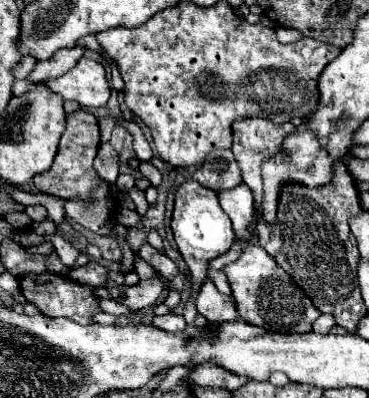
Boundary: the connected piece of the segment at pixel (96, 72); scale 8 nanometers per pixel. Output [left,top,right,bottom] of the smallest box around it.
[45,57,111,107]

